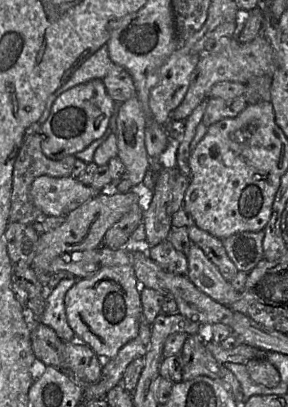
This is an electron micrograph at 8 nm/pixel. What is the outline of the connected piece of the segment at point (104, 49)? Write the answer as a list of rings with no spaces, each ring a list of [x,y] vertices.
[[[107,44],[101,46],[88,59],[86,59],[70,78],[54,93],[56,99],[70,88],[86,83],[93,79],[103,79],[108,75],[119,74],[123,67],[115,64],[109,57]]]

